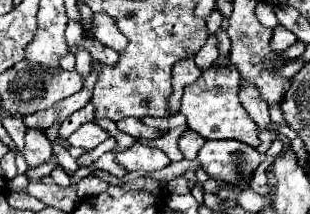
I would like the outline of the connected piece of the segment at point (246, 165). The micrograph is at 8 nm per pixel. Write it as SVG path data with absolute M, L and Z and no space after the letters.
M205 141L197 161L213 179L247 181L265 161L265 155L241 141Z

